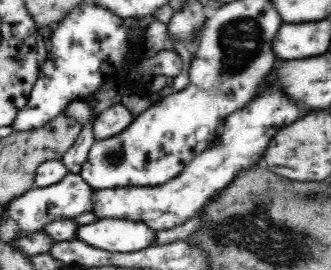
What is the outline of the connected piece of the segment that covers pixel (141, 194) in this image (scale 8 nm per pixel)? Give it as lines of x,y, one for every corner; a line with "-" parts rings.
264,83
257,91
257,94
246,103
241,109
231,112
220,127
215,141
202,151
189,165
173,179
160,186
149,187
124,187
117,189
94,190
94,213
100,218
129,219
146,223
151,229
168,230
183,225
188,219
203,211
204,207
213,200
216,200
220,193
228,188
232,181
241,173
256,168
263,163
267,146
277,137
276,133
299,118
304,118
313,112
300,103
290,98
276,83

